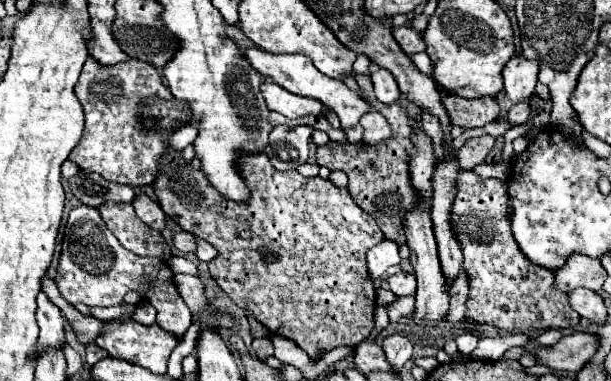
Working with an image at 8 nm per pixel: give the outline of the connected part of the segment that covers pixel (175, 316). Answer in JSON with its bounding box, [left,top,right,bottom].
[55,206,191,340]

